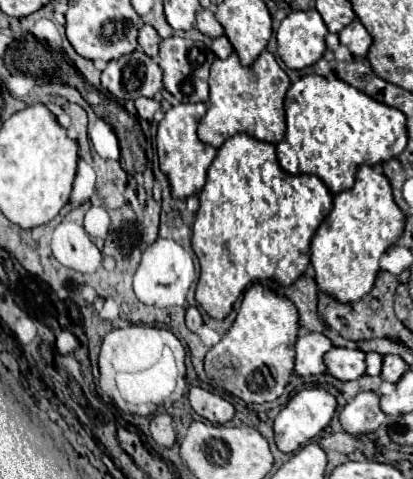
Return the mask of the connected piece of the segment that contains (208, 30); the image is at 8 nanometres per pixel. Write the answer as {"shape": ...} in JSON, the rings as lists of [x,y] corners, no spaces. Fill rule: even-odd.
{"shape":[[[199,9],[197,11],[197,29],[207,35],[207,37],[221,37],[223,35],[223,27],[221,23],[215,19],[211,9]]]}

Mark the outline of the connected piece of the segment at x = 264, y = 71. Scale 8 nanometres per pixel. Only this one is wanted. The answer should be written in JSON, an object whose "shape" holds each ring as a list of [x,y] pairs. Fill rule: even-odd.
{"shape":[[[263,51],[257,61],[249,67],[239,63],[239,57],[233,53],[227,59],[215,59],[211,65],[209,77],[209,109],[205,117],[199,121],[197,135],[203,143],[211,147],[221,147],[221,143],[235,133],[247,133],[257,141],[265,141],[277,145],[285,137],[285,111],[283,99],[291,81],[287,73],[279,67],[275,57],[269,51]]]}

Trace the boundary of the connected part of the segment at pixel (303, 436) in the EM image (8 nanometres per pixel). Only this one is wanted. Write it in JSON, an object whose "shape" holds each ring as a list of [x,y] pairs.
{"shape":[[[303,389],[303,391],[299,391],[295,397],[291,397],[291,401],[275,417],[275,443],[277,443],[279,451],[293,453],[301,445],[305,445],[307,439],[315,437],[319,431],[323,431],[329,425],[335,409],[337,409],[337,401],[325,389]]]}

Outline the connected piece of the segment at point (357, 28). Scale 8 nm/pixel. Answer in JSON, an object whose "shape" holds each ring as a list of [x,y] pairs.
{"shape":[[[357,19],[353,21],[353,25],[347,25],[341,33],[339,33],[341,45],[345,45],[353,55],[367,55],[373,39],[369,35],[369,31],[363,27],[363,23]]]}

